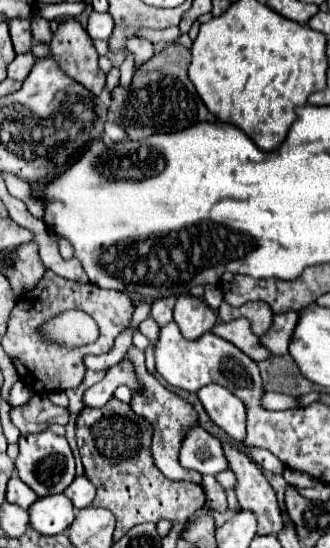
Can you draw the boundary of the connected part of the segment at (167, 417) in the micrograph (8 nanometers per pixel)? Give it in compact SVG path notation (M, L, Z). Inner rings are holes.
M130 347L128 349L128 357L134 361L134 367L136 367L136 375L144 387L144 393L134 393L134 399L132 399L132 409L134 413L142 415L152 427L154 427L154 441L152 441L152 455L154 455L154 461L156 461L156 467L162 471L162 473L176 473L178 479L186 479L186 481L194 481L198 485L202 485L202 475L198 471L190 471L190 469L184 469L178 461L178 455L180 455L180 447L182 447L182 441L186 439L186 433L198 425L198 413L196 409L184 401L182 397L178 397L174 391L162 387L154 375L150 375L144 367L144 353L136 347Z

